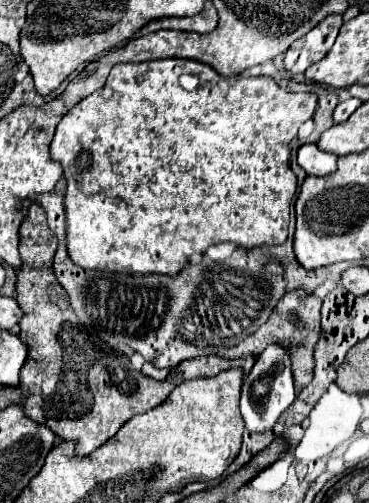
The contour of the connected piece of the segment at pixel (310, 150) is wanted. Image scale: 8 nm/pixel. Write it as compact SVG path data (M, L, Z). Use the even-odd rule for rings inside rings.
M302 145L298 149L298 165L314 177L326 177L336 171L336 155L320 151L316 145Z

